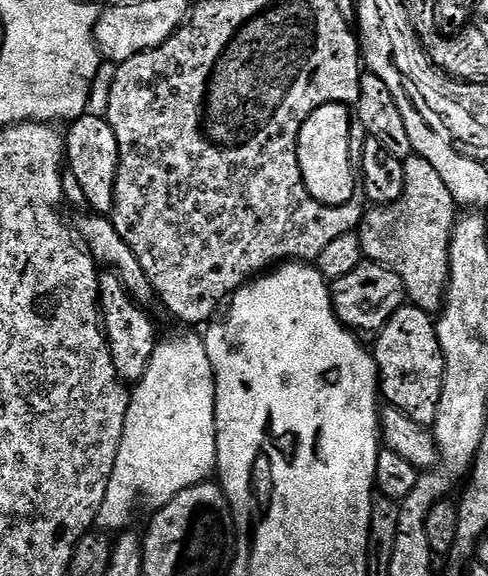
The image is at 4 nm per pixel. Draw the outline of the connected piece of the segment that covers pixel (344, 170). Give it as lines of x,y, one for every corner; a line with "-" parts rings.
330,102
315,109
298,134
298,166
307,194
329,207
344,206
358,191
353,154
351,158
352,111
344,104

